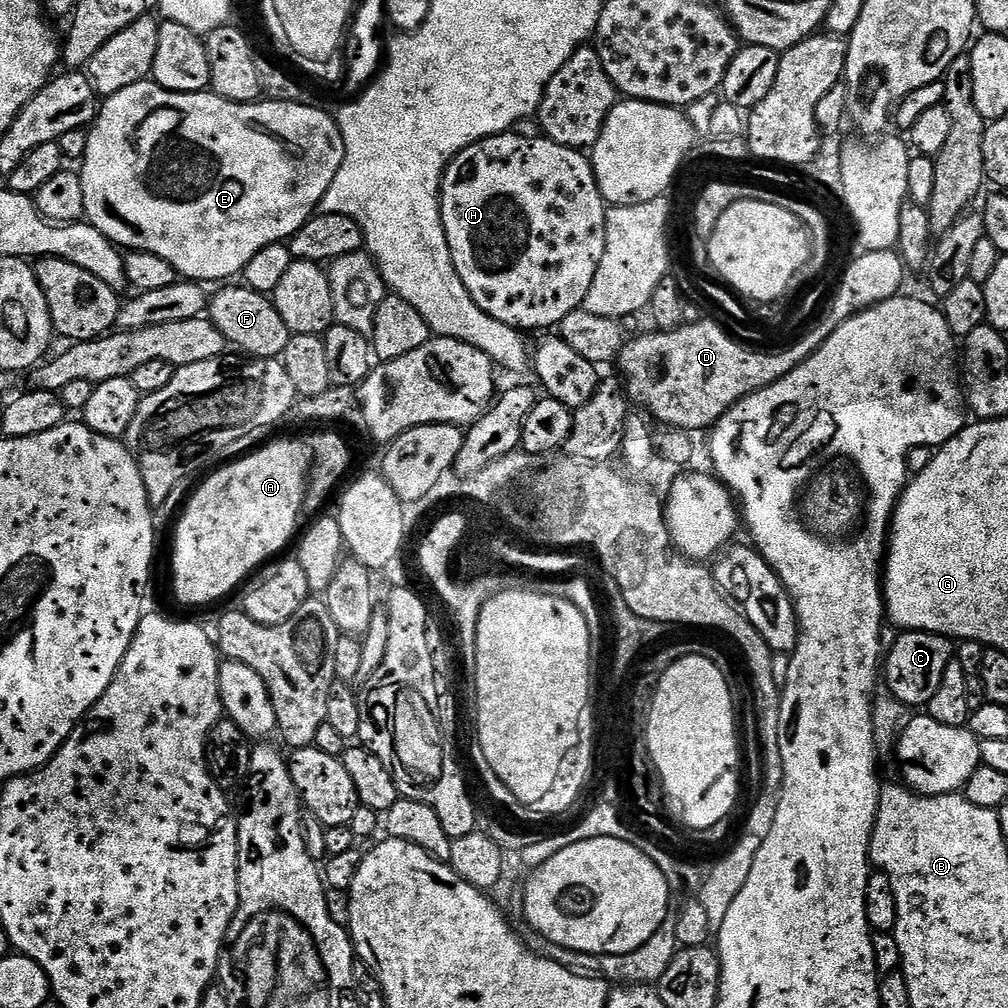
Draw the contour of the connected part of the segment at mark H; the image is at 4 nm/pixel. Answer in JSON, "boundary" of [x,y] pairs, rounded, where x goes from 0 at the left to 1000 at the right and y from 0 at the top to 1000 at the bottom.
{"boundary":[[[505,129],[494,135],[484,135],[481,139],[476,139],[473,143],[458,149],[444,162],[444,167],[440,170],[440,184],[437,187],[437,211],[452,270],[458,276],[470,301],[482,312],[486,312],[486,315],[513,327],[548,324],[551,326],[558,321],[563,312],[578,303],[581,292],[589,280],[589,272],[593,272],[597,252],[601,252],[604,203],[595,190],[595,182],[591,179],[591,169],[587,165],[586,158],[576,148],[563,147],[560,143],[545,139],[536,133],[511,135],[512,133],[511,130]]]}

